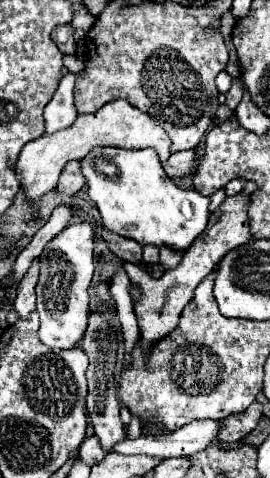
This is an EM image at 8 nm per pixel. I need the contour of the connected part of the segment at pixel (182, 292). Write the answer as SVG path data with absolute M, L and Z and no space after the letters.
M235 194L231 198L225 198L225 202L215 212L211 212L205 232L201 232L201 236L197 236L197 240L189 246L189 250L183 254L179 266L173 270L167 270L159 280L151 278L139 266L125 262L125 272L131 280L131 284L141 294L141 298L135 304L135 316L139 322L141 348L145 348L145 352L149 352L149 348L159 338L165 338L177 326L177 320L179 320L185 304L189 304L189 300L193 298L197 284L207 274L213 272L213 268L219 264L219 260L225 256L225 252L239 248L251 240L251 232L249 232L249 224L247 224L249 202L251 202L251 198L243 196L243 194Z

